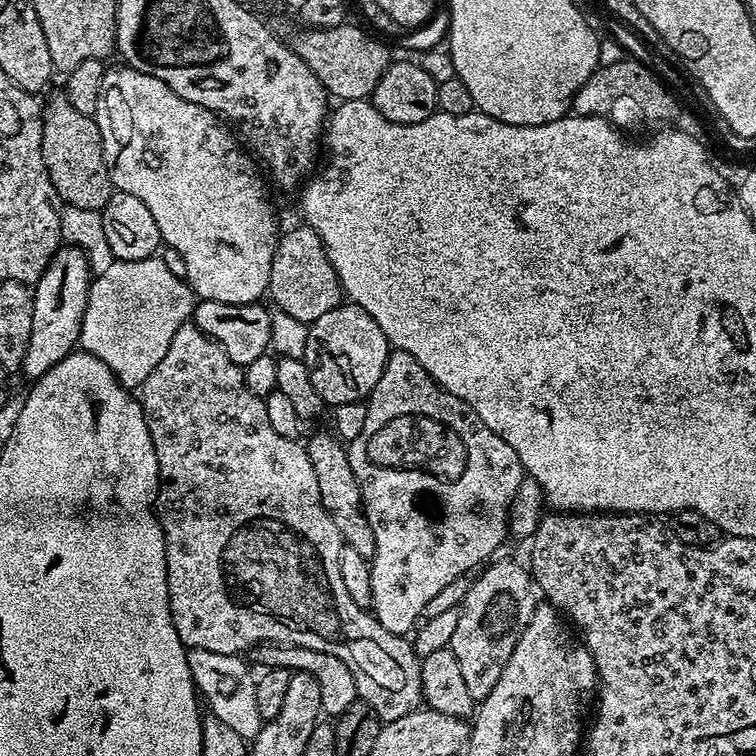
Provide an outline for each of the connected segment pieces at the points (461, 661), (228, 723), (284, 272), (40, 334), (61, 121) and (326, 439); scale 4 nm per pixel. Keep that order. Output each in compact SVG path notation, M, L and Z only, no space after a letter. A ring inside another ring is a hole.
M499 560L489 563L469 586L464 604L459 605L458 627L454 629L450 645L473 702L487 698L498 678L502 678L502 670L506 670L506 662L510 662L510 654L514 654L522 630L530 626L538 603L538 589L529 569L512 560Z
M188 649L188 666L197 693L208 703L207 711L217 716L224 726L234 730L243 738L255 738L260 732L262 721L258 714L256 680L243 664L239 655L214 654L214 650Z
M299 226L281 235L276 241L274 262L270 266L270 282L266 293L277 309L285 311L304 324L312 324L326 310L334 310L342 302L340 279L324 249L322 238L313 228Z
M62 246L53 254L52 261L36 280L32 288L34 326L30 330L26 358L22 358L20 367L20 372L28 375L29 381L36 380L54 366L58 366L58 362L62 362L62 358L69 356L77 347L82 318L86 314L88 285L93 279L82 250Z
M64 94L52 96L48 101L46 99L43 101L42 158L46 162L46 174L50 174L50 182L54 186L57 197L64 204L82 206L82 210L100 212L106 206L106 202L110 202L114 189L104 157L102 134L98 130L95 119L79 113Z
M327 431L314 435L306 442L308 457L314 466L315 478L318 482L320 504L330 514L338 528L341 541L362 557L371 561L374 554L375 539L374 530L366 518L364 503L361 500L361 488L358 486L357 478L350 462L345 445Z

